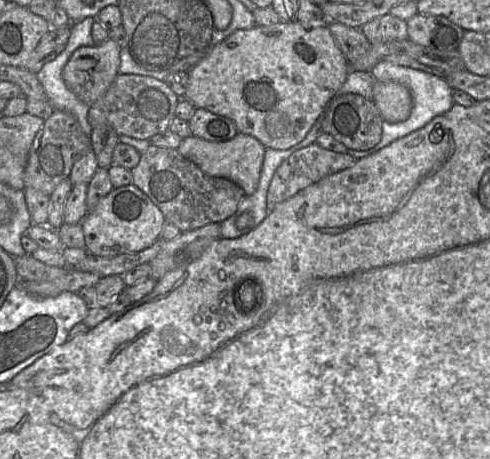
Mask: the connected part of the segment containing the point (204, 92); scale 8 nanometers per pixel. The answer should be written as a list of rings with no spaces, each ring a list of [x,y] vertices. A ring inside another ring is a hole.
[[[295,20],[280,21],[278,24],[271,26],[254,25],[251,28],[240,29],[233,32],[229,37],[215,45],[211,51],[188,72],[188,87],[184,98],[191,102],[195,108],[206,109],[216,115],[231,119],[235,123],[239,133],[255,137],[267,149],[287,150],[300,143],[306,137],[329,100],[345,83],[349,71],[350,65],[338,47],[327,24],[306,26]]]

